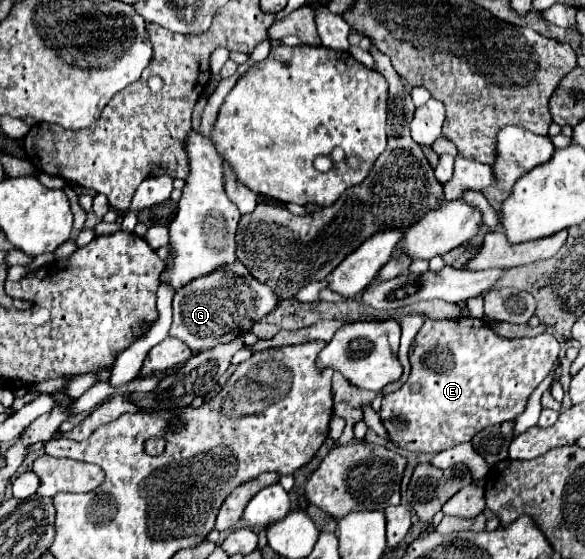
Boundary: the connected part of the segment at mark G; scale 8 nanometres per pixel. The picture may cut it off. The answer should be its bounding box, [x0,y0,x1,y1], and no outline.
[169,262,275,350]

